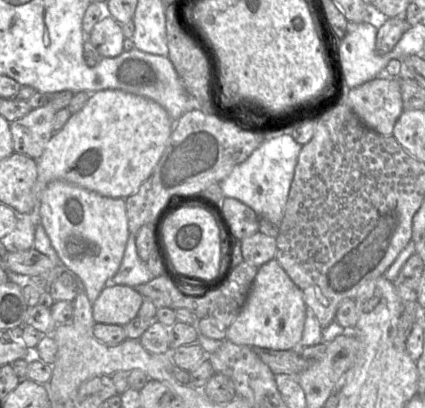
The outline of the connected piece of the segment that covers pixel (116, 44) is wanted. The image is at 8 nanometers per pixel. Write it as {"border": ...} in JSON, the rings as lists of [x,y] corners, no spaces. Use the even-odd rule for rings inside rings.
{"border":[[[103,17],[88,34],[89,41],[102,57],[115,57],[123,50],[124,34],[118,21]]]}

